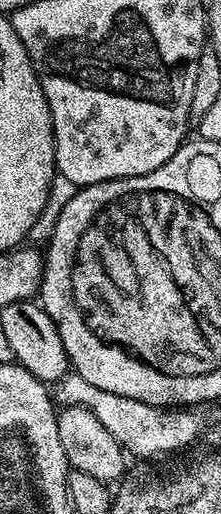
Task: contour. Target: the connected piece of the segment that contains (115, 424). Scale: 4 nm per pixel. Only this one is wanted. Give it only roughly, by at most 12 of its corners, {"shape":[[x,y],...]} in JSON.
{"shape":[[68,373],[56,399],[87,407],[134,455],[164,455],[204,431],[194,409],[104,393]]}

